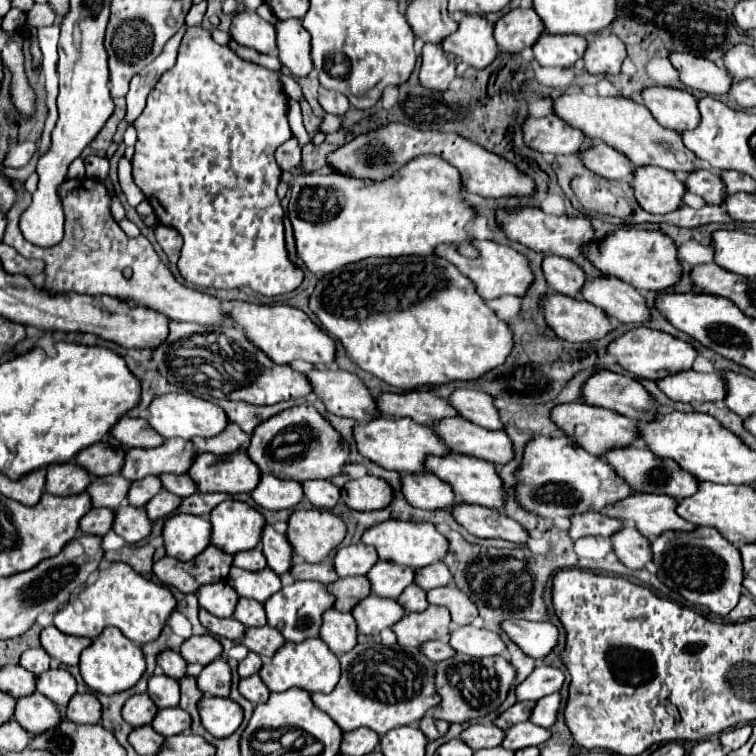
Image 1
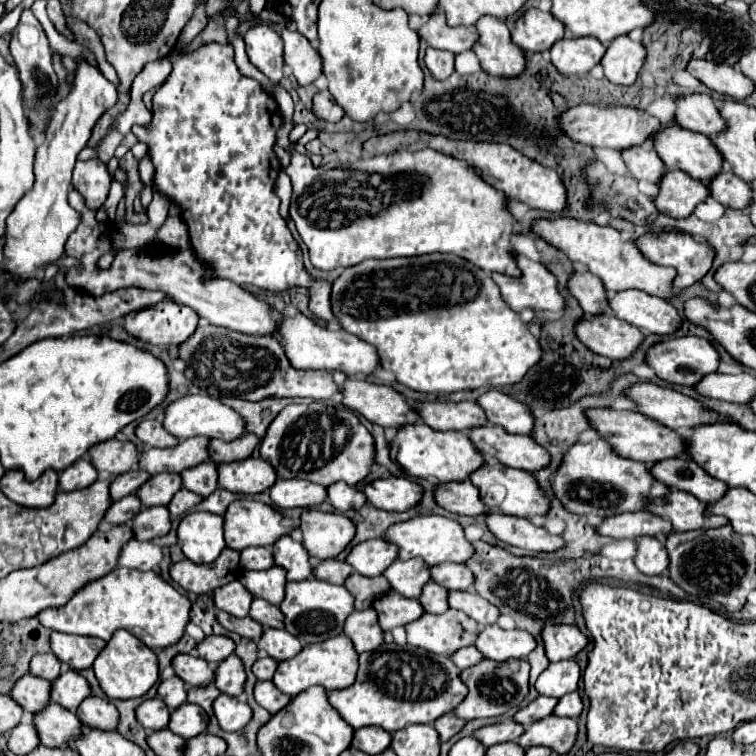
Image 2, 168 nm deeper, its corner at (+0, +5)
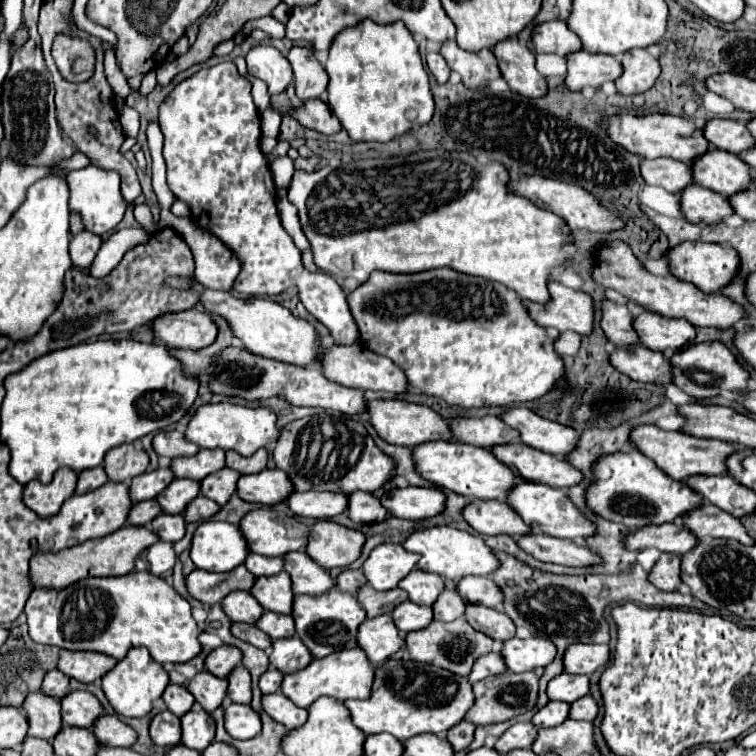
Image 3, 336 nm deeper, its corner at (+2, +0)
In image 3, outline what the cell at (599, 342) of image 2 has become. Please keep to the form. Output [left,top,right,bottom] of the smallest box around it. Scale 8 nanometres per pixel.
[610,346,672,386]

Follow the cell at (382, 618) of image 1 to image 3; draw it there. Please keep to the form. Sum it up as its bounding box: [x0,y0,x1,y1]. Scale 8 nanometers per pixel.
[394,600,432,632]

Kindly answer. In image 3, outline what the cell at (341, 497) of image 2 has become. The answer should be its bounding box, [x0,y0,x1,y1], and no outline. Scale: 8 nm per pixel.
[350,492,390,524]

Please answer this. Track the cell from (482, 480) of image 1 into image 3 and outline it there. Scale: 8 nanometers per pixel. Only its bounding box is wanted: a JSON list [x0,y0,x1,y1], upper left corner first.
[506,480,596,540]

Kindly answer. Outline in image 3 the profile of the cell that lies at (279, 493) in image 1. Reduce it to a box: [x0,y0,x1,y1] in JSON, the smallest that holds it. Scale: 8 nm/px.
[286,492,348,520]

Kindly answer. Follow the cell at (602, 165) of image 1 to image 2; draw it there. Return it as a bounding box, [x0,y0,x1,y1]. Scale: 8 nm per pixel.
[622,145,666,183]

